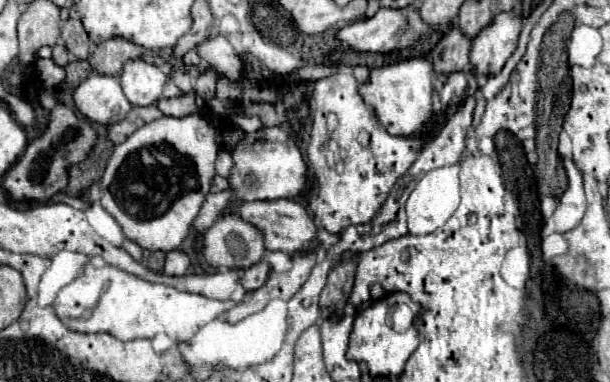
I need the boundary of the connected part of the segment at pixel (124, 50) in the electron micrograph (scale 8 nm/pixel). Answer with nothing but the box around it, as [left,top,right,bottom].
[89,38,157,76]

